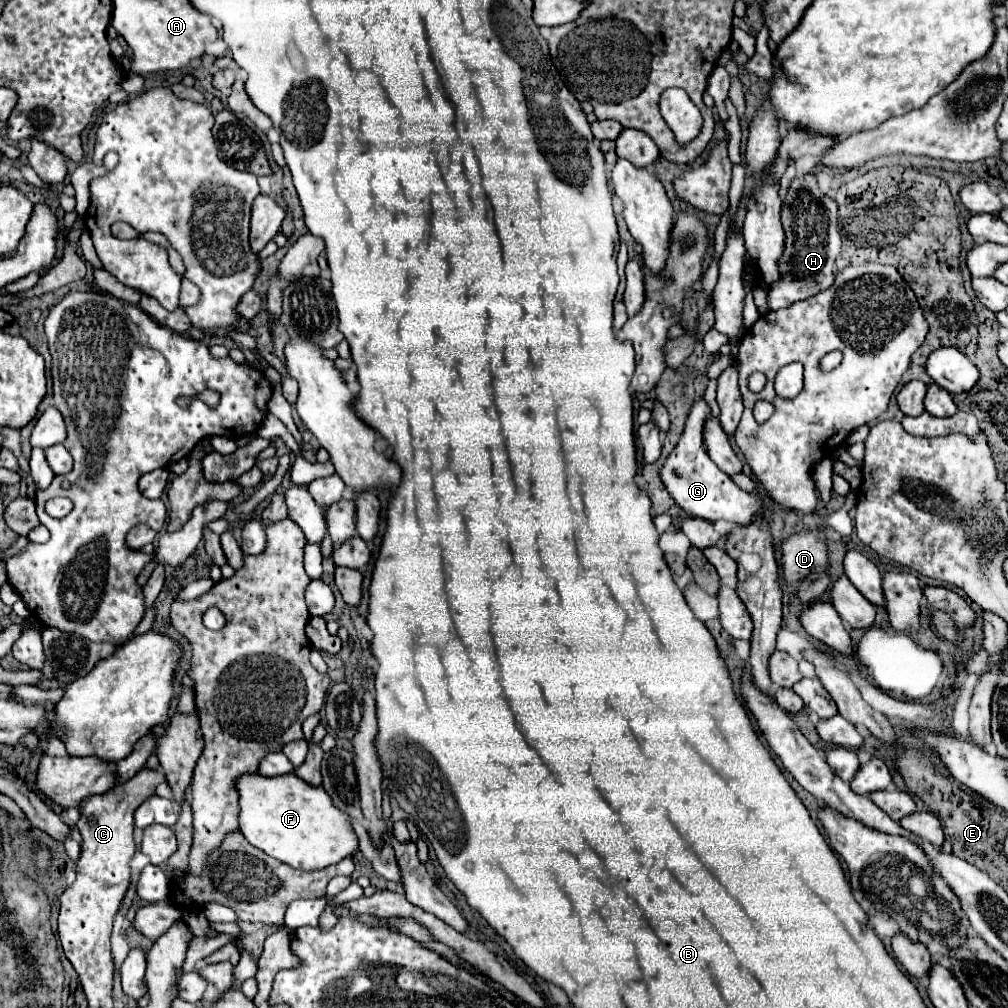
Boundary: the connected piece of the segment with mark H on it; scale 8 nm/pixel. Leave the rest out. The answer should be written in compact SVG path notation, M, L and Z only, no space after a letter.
M792 180L782 204L782 224L786 232L786 248L780 260L782 280L768 292L770 310L788 308L794 302L808 300L818 292L824 292L834 282L834 260L840 252L840 232L836 218L836 202L824 198L810 180Z

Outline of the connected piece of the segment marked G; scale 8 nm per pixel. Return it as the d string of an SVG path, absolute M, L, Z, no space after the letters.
M700 398L698 402L694 402L692 412L686 420L684 432L676 444L676 448L672 450L672 454L666 458L664 466L660 468L660 478L666 486L666 490L670 492L670 496L674 498L676 506L684 512L688 512L690 516L696 518L704 518L704 520L728 520L728 522L736 522L736 524L748 524L752 514L756 510L762 510L762 500L758 496L752 496L744 490L740 490L728 474L724 474L706 454L704 444L702 444L702 422L704 416L708 414L708 406L706 402Z

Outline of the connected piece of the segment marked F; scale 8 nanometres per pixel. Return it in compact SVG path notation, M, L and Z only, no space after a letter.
M268 752L258 766L262 776L242 774L242 778L236 778L236 790L240 794L238 822L244 838L268 856L306 872L322 870L352 856L358 850L352 818L340 812L322 788L302 782L296 774L288 774L292 770L294 766L282 752Z

